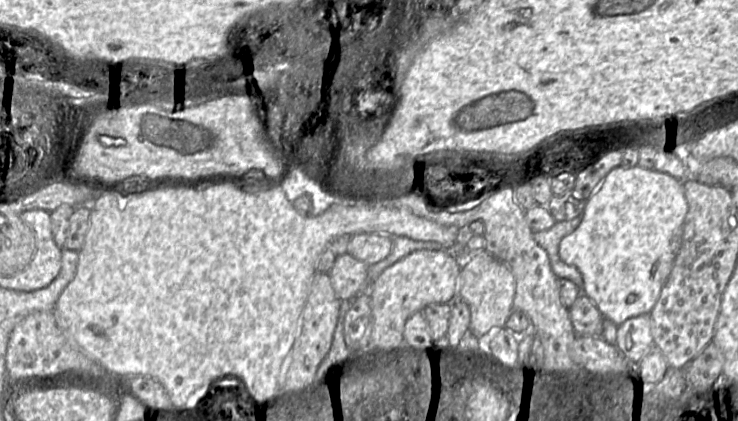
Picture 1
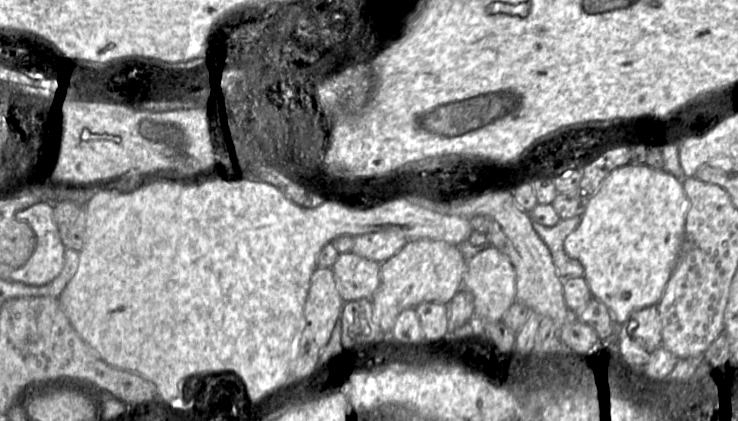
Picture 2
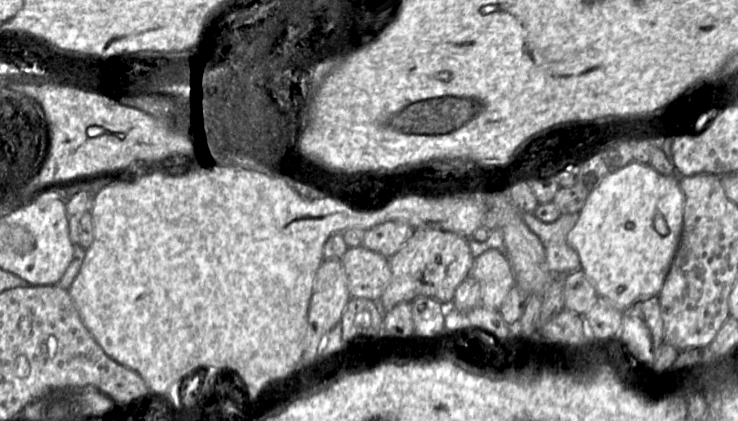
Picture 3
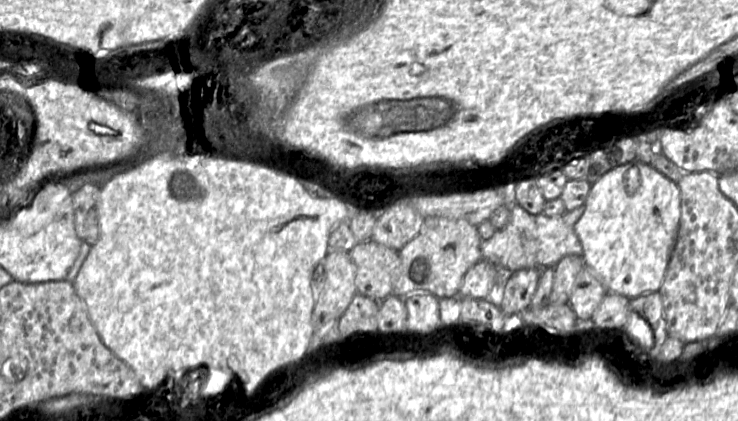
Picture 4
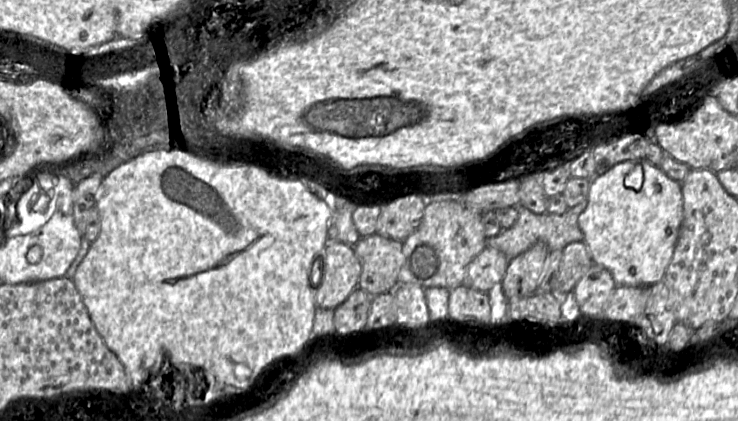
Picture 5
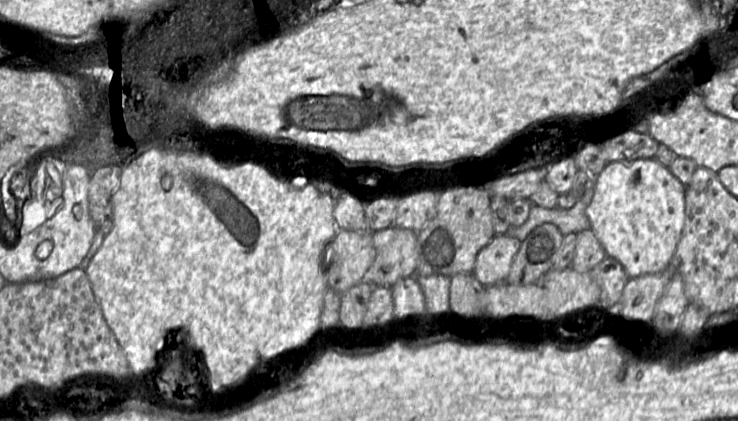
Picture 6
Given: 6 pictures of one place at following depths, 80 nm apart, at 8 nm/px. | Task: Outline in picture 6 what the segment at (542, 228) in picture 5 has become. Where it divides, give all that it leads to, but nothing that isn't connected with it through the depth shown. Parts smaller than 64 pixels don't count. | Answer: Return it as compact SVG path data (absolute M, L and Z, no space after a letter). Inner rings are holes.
M590 187L570 209L543 208L533 204L528 219L521 226L510 228L507 234L522 242L536 227L544 223L555 225L564 236L591 229L590 221L586 216L586 208L593 195L594 187Z

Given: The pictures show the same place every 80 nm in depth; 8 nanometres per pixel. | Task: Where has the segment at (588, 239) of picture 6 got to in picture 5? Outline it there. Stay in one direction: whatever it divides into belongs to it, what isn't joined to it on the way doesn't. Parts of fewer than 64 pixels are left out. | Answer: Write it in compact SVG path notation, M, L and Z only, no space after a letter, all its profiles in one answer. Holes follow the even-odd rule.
M584 241L568 244L562 251L555 290L552 291L572 292L578 281L593 265L590 251Z

